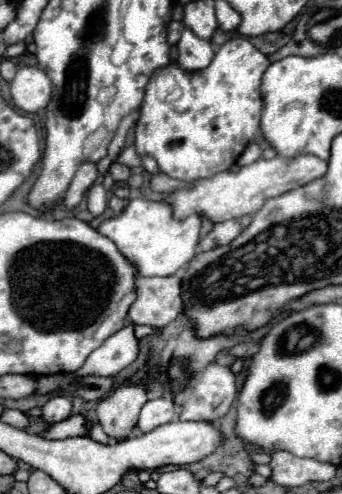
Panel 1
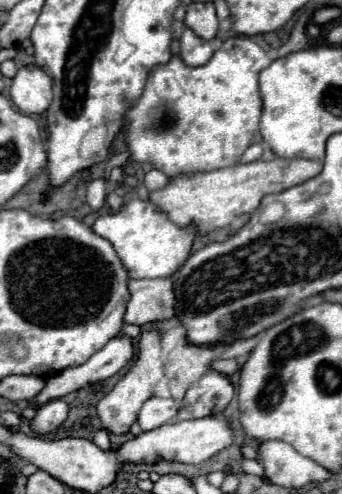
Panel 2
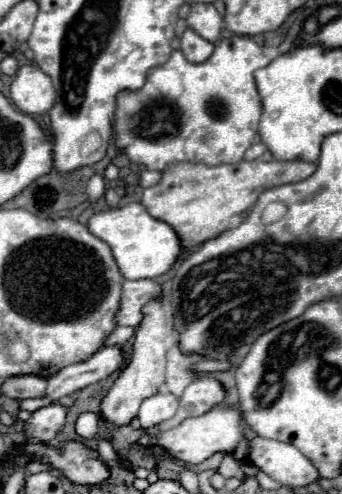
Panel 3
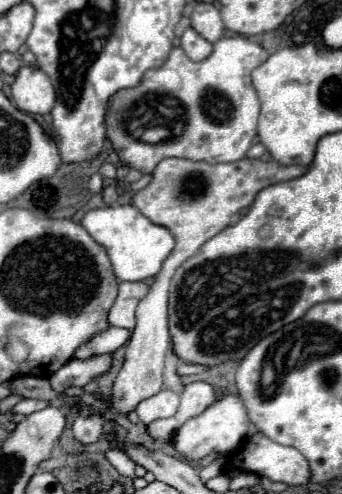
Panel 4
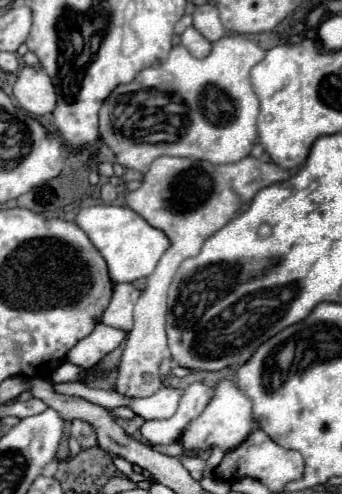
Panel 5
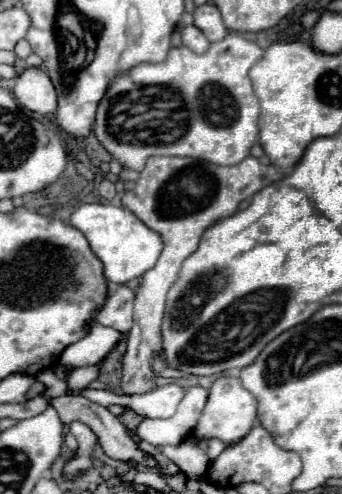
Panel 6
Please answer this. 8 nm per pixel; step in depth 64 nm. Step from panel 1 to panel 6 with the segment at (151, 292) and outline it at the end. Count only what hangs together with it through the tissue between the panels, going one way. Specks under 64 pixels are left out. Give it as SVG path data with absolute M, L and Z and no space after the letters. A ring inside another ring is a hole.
M118 286L118 290L106 300L106 304L98 310L98 314L88 320L88 328L92 324L102 324L110 326L118 332L128 332L130 330L130 314L132 314L132 304L134 304L134 292L128 286Z

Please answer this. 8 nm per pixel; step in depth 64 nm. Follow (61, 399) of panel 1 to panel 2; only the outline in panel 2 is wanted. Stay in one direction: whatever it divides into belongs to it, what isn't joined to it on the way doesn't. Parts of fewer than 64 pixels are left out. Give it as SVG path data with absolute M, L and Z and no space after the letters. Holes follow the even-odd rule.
M50 400L48 404L36 410L36 416L30 420L30 428L38 434L56 432L68 416L68 404L62 400Z

